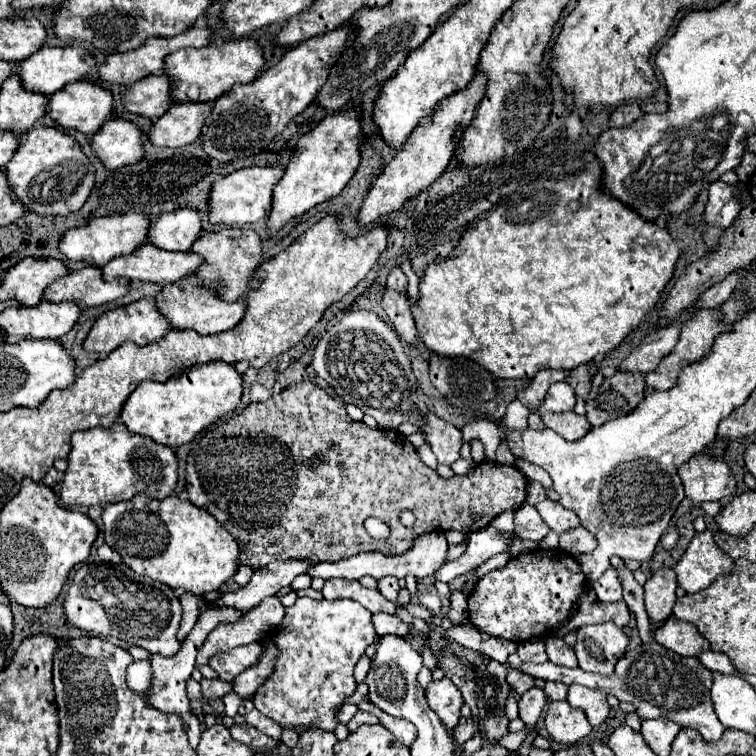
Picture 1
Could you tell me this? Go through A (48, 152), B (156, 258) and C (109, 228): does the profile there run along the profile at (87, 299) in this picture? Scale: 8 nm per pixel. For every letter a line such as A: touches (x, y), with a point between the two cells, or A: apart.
A: apart
B: touches (112, 279)
C: touches (94, 265)

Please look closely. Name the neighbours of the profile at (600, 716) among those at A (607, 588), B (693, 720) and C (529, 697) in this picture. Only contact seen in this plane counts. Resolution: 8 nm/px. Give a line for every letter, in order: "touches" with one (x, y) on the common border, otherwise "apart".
A: apart
B: touches (589, 688)
C: apart

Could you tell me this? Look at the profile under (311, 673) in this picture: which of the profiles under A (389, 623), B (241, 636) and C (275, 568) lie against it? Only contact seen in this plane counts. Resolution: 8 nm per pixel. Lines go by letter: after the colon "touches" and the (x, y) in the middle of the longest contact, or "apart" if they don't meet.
A: touches (374, 627)
B: touches (278, 625)
C: apart

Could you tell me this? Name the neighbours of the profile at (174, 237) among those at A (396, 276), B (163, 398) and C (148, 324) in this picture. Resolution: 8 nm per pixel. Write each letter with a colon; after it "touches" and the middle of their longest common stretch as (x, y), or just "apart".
A: apart
B: apart
C: apart

